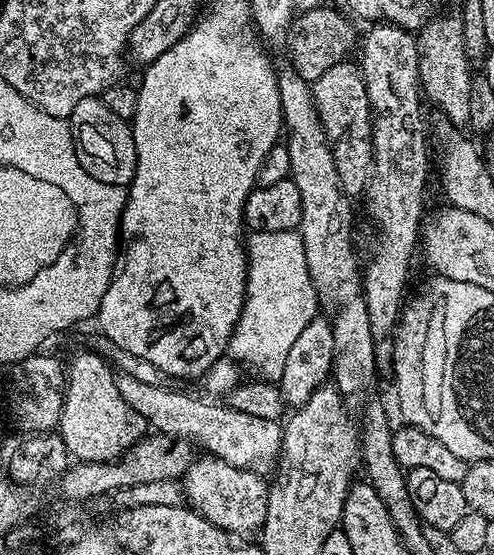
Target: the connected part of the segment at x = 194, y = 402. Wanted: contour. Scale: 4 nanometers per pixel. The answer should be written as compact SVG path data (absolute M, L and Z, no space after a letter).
M120 376L119 390L129 407L145 418L156 433L192 442L210 456L238 469L263 471L266 465L274 466L278 462L283 448L283 425L279 421L244 415L225 403L212 403L202 396L190 397L174 387L149 387L149 383L137 383L132 377Z

